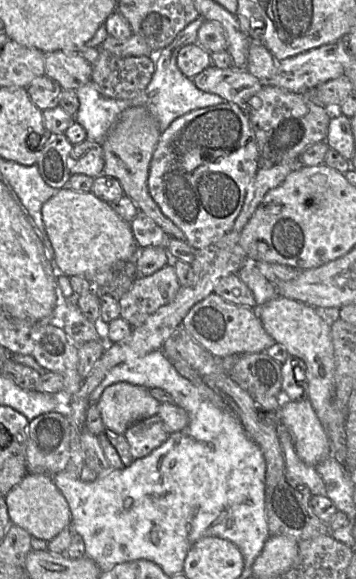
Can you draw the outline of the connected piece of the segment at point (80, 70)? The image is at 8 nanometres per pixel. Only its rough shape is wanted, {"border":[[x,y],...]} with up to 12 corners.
{"border":[[81,53],[44,54],[45,76],[62,90],[92,81],[92,65]]}

